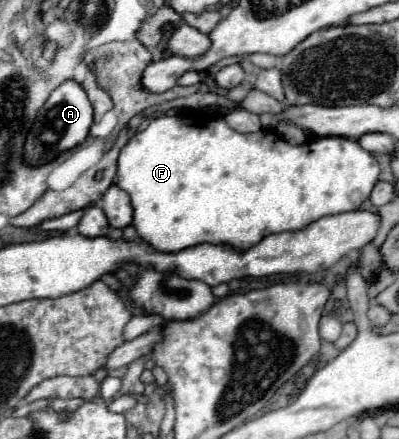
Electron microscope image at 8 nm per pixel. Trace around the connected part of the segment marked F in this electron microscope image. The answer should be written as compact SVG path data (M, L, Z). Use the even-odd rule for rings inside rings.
M163 115L135 133L121 149L117 177L117 185L131 197L137 235L159 251L179 251L179 247L191 247L191 243L203 243L203 239L251 247L271 231L297 231L325 215L357 211L379 179L379 163L355 139L319 137L303 145L291 145L275 131L239 133L227 127L223 119L189 125L187 119Z

